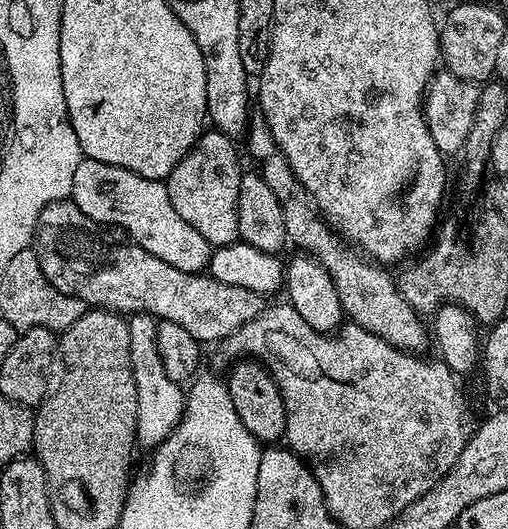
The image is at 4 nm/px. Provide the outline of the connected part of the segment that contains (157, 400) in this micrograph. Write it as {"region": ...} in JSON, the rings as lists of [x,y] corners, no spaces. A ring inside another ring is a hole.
{"region":[[[133,313],[127,317],[129,327],[129,351],[133,367],[133,383],[137,383],[137,431],[135,440],[147,451],[154,450],[156,445],[169,436],[183,420],[185,412],[185,389],[180,382],[165,375],[161,367],[161,355],[157,351],[157,331],[159,321],[150,313]]]}

